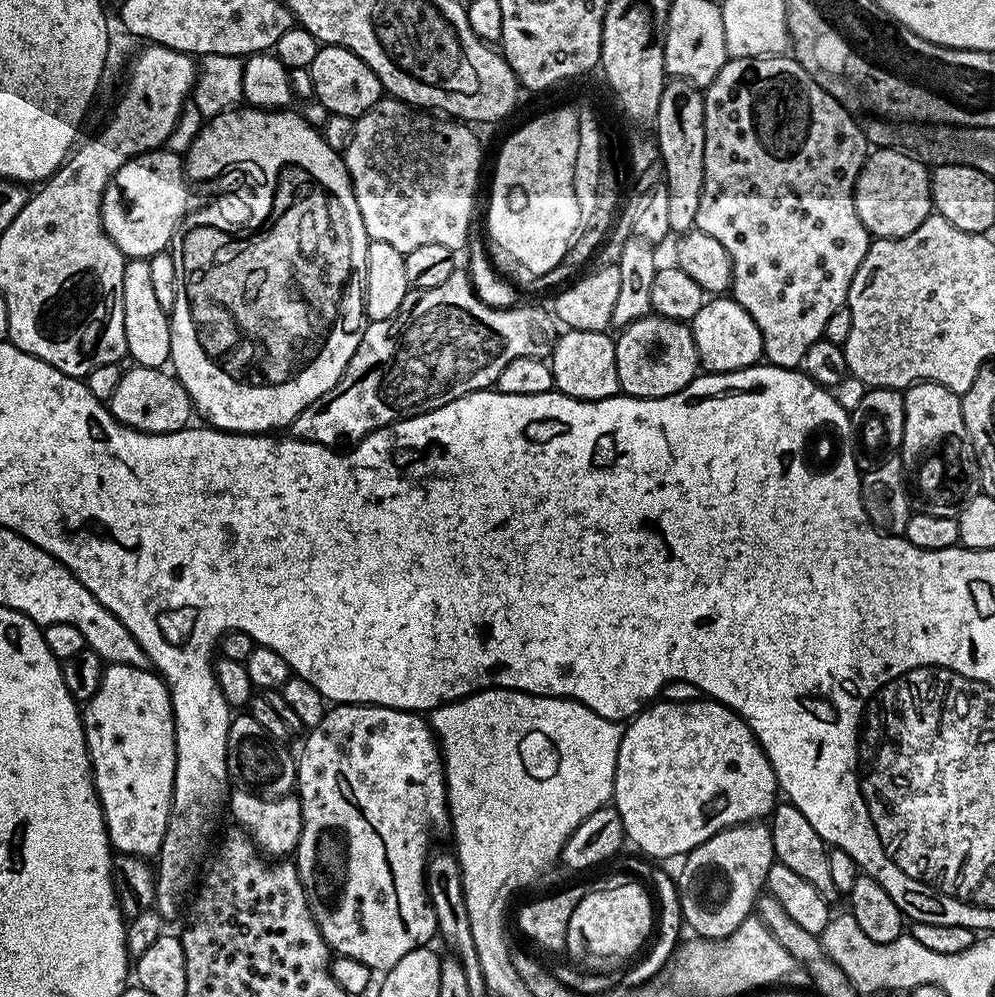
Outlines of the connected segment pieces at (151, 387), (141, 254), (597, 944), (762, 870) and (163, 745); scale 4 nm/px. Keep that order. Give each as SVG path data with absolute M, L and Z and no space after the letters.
M132 366L121 371L118 390L106 407L112 416L127 428L150 434L177 432L193 423L194 405L186 386L171 371L164 368L142 368Z
M153 150L151 152L145 152L139 156L134 156L132 159L126 161L122 167L109 179L108 187L104 189L104 197L100 199L100 220L104 223L104 229L108 237L114 242L114 246L118 246L118 250L125 258L131 258L134 260L148 260L154 254L165 251L172 243L172 237L176 235L182 221L189 215L190 207L188 208L188 188L184 185L186 181L186 168L180 160L175 156L177 153L164 152L165 150Z
M628 883L632 884L585 891L582 902L578 902L574 914L570 914L570 926L566 930L567 955L588 964L595 960L624 960L627 956L635 957L649 943L654 932L653 897L643 883Z
M761 821L724 828L706 842L699 844L692 852L687 853L683 875L677 880L681 917L685 925L689 925L695 931L693 933L701 939L718 940L728 937L753 913L761 890L767 883L770 866L774 863L771 827Z
M108 664L102 674L102 682L94 698L90 698L83 705L84 737L88 747L88 757L92 763L92 781L96 783L96 793L100 796L100 805L104 811L104 821L108 827L108 841L117 853L126 856L143 856L152 858L157 855L166 833L167 818L171 810L172 791L174 790L174 774L176 773L176 723L172 713L172 696L168 692L168 685L155 671L121 664Z

